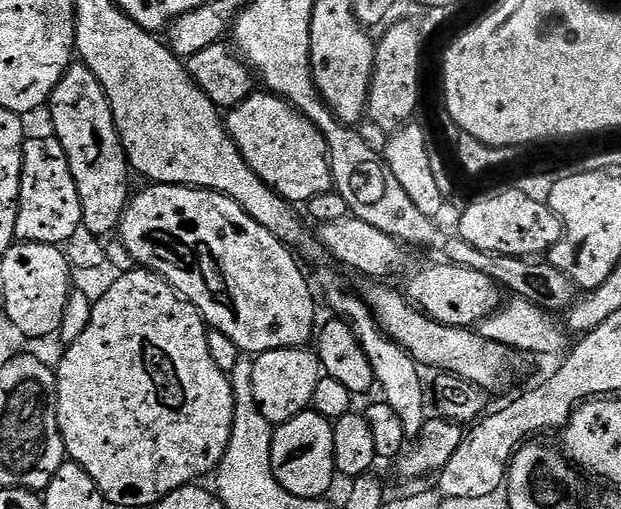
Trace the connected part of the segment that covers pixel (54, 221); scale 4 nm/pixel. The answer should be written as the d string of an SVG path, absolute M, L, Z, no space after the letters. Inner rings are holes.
M55 136L47 137L29 137L24 144L24 167L20 177L20 207L16 221L16 238L22 242L60 246L68 242L70 236L74 236L74 232L81 226L82 204L78 200L78 188L74 184L74 176L70 176L70 164L66 160L66 152L62 152L62 144Z

